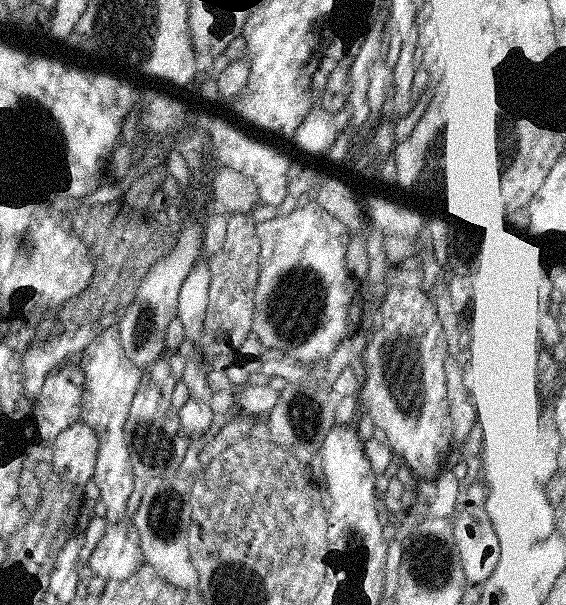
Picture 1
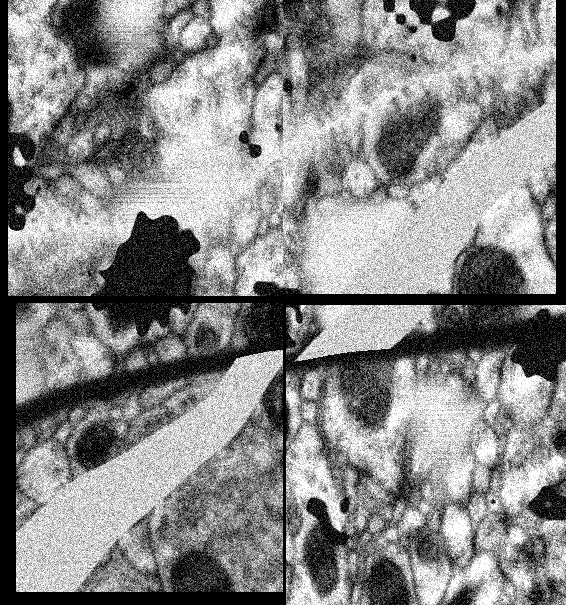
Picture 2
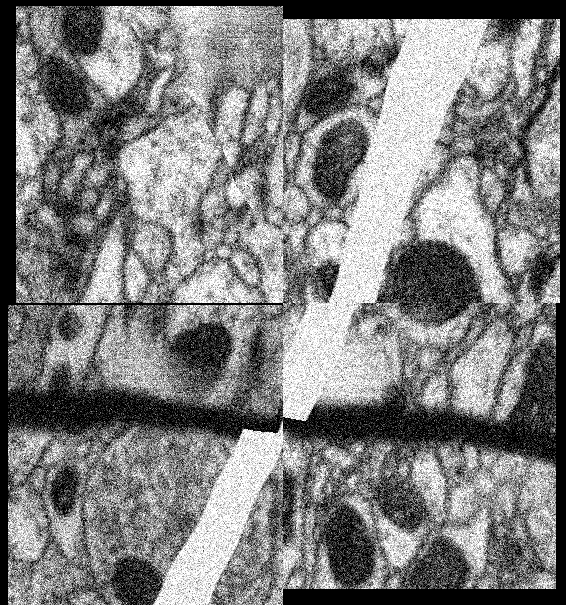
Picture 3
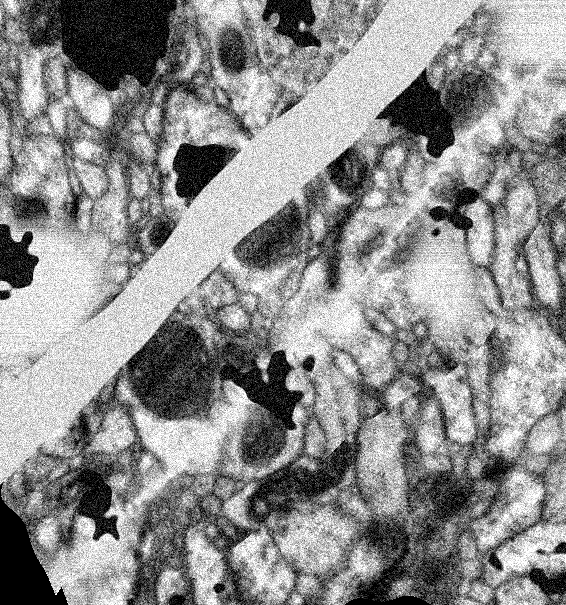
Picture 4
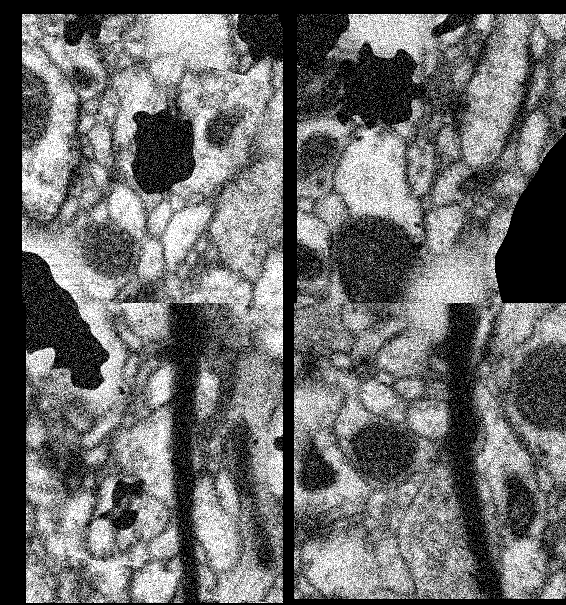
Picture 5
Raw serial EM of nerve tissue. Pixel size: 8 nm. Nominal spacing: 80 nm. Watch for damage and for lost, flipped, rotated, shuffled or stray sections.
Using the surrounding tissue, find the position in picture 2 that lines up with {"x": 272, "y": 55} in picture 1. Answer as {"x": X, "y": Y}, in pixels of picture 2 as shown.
{"x": 234, "y": 12}

